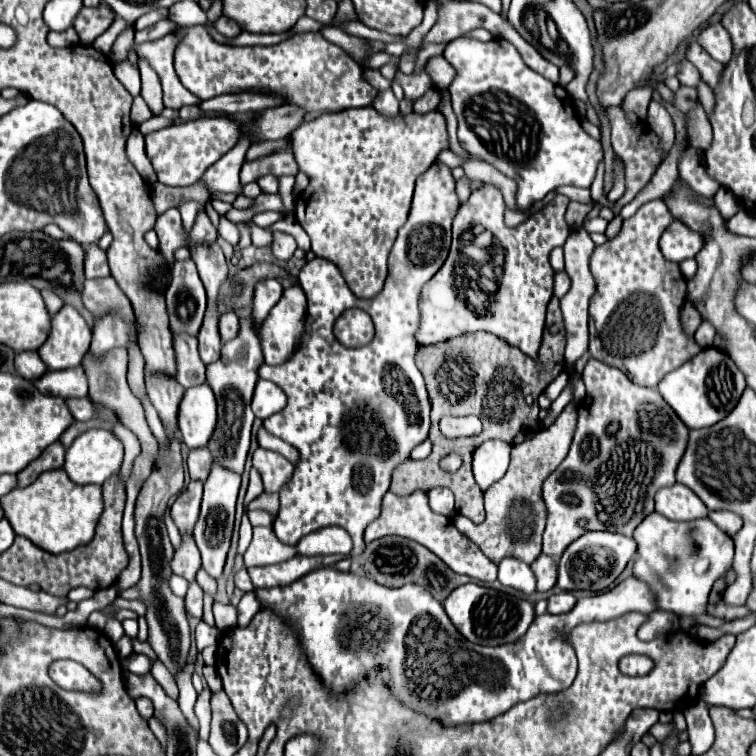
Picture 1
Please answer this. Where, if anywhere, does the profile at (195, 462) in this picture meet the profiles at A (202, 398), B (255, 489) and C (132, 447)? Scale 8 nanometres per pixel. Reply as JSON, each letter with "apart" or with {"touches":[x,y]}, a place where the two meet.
{"A":{"touches":[198,447]},"B":"apart","C":"apart"}

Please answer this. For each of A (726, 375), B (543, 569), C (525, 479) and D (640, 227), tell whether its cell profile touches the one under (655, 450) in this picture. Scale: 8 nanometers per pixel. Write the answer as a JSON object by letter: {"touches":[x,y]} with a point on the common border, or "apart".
{"A":{"touches":[681,420]},"B":{"touches":[550,556]},"C":{"touches":[550,473]},"D":{"touches":[619,369]}}

